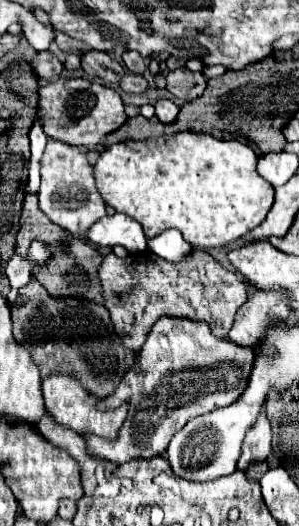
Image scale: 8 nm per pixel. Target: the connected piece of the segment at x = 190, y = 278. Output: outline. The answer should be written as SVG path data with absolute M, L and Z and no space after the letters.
M195 249L185 261L169 263L151 251L119 259L115 253L103 257L99 267L105 307L125 347L139 351L147 331L163 315L183 315L209 323L213 335L227 337L237 309L247 301L247 287L241 275L223 269L209 253Z

